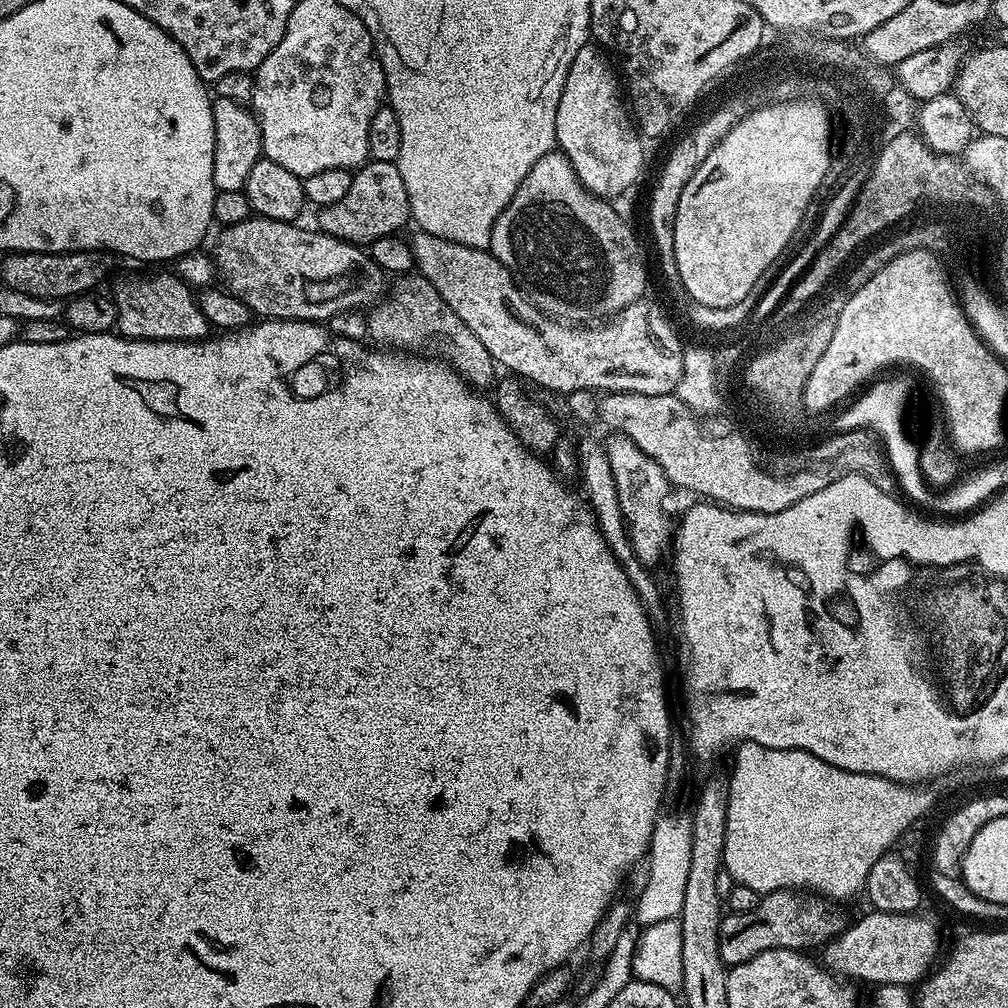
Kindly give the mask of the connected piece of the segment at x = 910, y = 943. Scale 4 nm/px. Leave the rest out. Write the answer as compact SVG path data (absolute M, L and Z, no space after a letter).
M868 910L857 924L849 923L839 936L823 945L824 967L841 978L865 980L866 983L872 984L871 986L919 985L920 981L937 967L942 956L939 926L930 917L920 915Z

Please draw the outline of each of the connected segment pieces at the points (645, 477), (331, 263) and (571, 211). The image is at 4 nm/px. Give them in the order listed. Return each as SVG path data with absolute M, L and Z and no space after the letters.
M611 433L604 440L607 464L618 490L619 505L624 520L628 523L628 535L634 546L635 556L647 568L654 568L663 557L667 557L674 539L674 520L664 508L670 485L665 472L648 454L640 450L632 439L620 433Z
M255 214L237 224L227 225L221 231L224 233L214 251L219 279L224 279L223 287L245 303L252 314L277 322L327 322L340 312L360 310L365 307L363 304L372 306L381 299L386 288L386 274L361 245L349 244L347 240L327 236L319 230L311 232L300 226L296 222L271 220Z
M559 150L547 152L542 158L538 158L538 162L534 162L530 174L526 174L524 181L518 186L514 198L510 198L510 202L502 210L502 214L498 214L488 248L492 255L498 258L498 262L505 264L513 277L519 278L525 285L527 285L526 283L533 284L534 287L541 288L542 291L549 292L552 296L557 296L562 303L573 304L580 312L593 312L594 315L600 316L596 318L611 318L645 295L644 287L648 284L648 272L644 269L644 256L640 253L640 244L636 241L631 226L608 204L611 203L605 197L596 196L582 186L574 166L570 166L570 162L564 157L563 152Z

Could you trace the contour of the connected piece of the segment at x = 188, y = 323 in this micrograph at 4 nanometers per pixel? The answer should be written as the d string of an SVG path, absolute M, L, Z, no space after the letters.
M170 272L137 284L120 284L114 291L114 299L116 328L119 335L130 340L203 340L209 335L209 322L199 309L193 289Z

